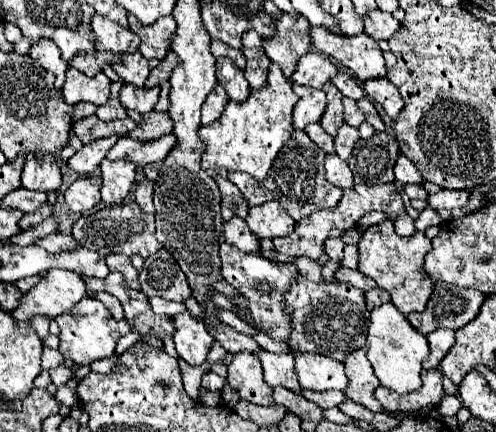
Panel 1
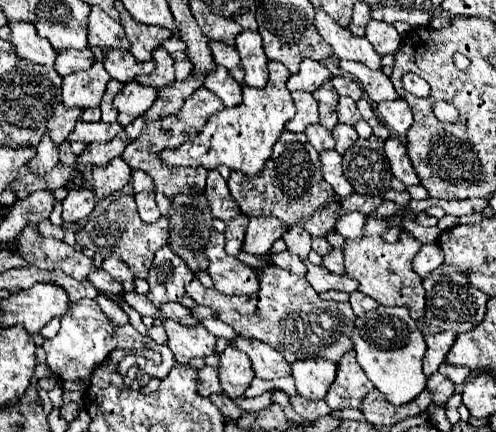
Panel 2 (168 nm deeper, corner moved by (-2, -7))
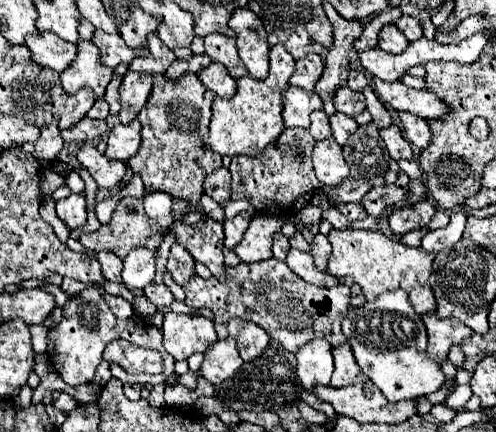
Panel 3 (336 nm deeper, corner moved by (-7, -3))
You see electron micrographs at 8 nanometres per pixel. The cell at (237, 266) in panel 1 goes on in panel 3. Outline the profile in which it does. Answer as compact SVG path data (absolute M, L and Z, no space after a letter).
M207 218L207 224L203 230L193 230L187 224L177 222L175 224L177 232L177 242L189 250L189 254L205 264L211 274L219 280L225 282L225 258L223 258L223 224Z

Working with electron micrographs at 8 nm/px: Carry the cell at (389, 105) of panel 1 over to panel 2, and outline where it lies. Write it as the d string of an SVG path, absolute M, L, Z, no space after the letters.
M394 100L394 102L378 102L378 112L384 118L384 124L398 136L398 138L406 138L406 132L410 128L410 124L414 122L412 112L406 104L406 100Z

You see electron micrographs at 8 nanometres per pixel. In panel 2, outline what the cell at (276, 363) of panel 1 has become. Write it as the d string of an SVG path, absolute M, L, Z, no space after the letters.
M242 336L232 338L230 344L250 356L256 378L276 380L290 374L290 364L284 360L284 356L276 348L270 348L268 344L258 342L254 338L242 338Z

